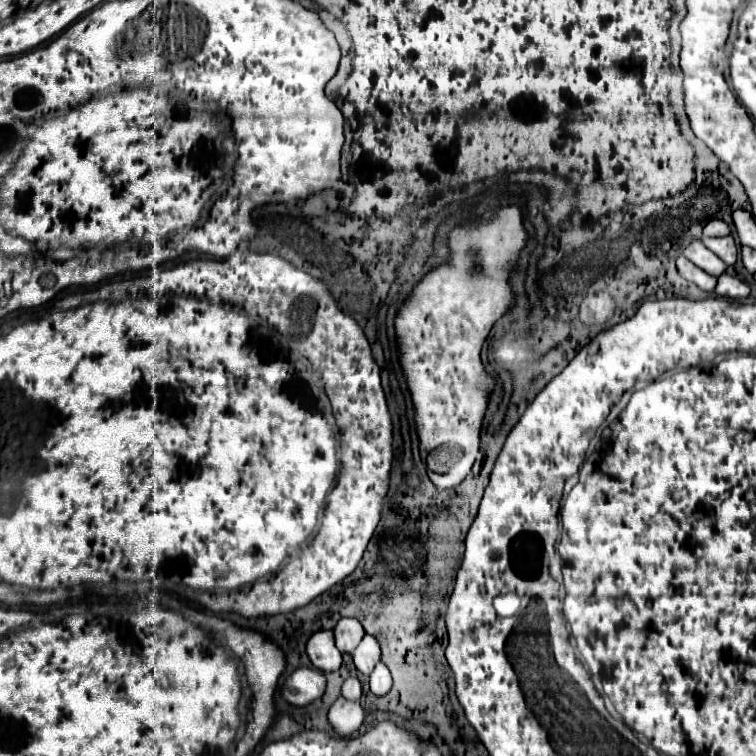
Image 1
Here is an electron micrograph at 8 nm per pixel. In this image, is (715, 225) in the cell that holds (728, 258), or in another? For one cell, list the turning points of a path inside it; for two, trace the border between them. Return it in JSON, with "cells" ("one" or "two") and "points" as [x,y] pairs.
{"cells":"two","points":[[702,236],[719,238],[726,237],[729,234]]}

